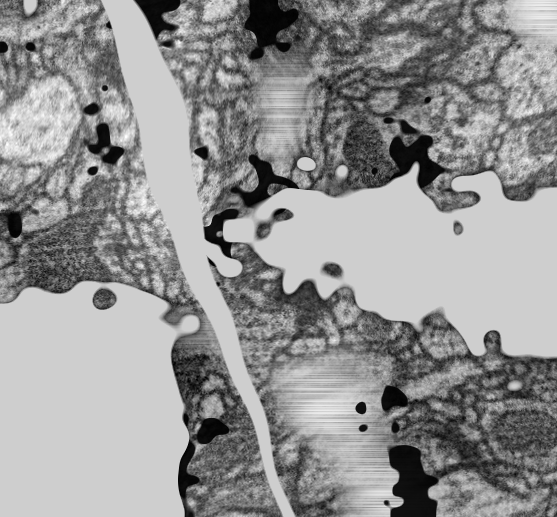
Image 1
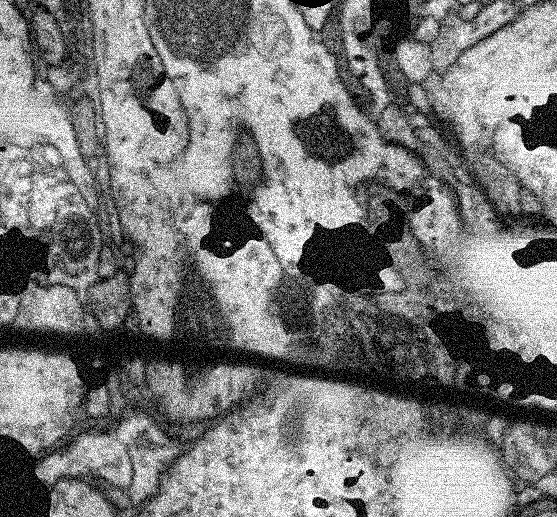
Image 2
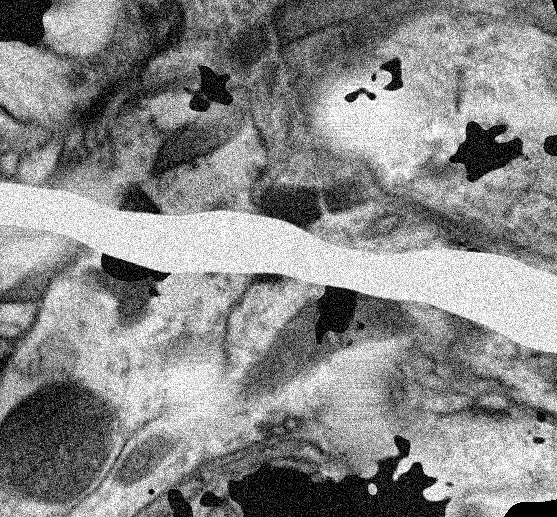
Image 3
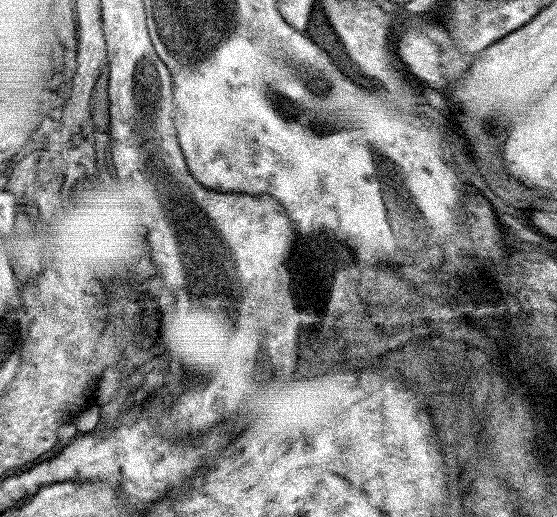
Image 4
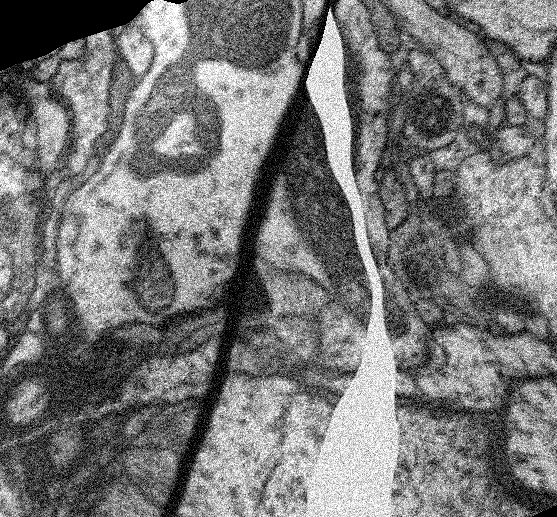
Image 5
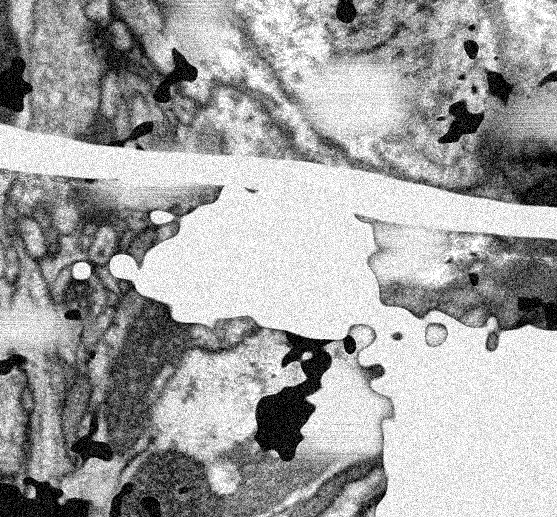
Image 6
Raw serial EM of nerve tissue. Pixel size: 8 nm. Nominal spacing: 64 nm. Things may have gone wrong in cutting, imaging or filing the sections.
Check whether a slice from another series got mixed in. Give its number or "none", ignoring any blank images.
1

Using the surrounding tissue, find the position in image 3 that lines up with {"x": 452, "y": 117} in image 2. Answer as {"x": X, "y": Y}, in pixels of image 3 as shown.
{"x": 80, "y": 112}

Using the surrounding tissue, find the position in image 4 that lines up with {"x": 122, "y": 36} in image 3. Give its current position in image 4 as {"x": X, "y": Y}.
{"x": 513, "y": 186}

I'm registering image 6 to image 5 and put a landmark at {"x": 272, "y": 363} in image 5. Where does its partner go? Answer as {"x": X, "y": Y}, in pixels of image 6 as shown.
{"x": 320, "y": 149}

